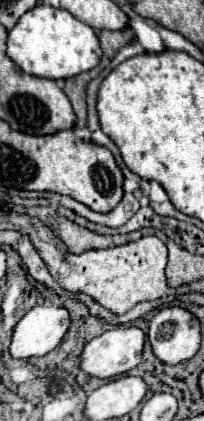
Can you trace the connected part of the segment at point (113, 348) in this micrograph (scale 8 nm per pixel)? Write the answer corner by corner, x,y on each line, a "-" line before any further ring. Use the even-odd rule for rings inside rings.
115,326
85,344
81,368
89,376
113,378
141,362
145,332
137,326

